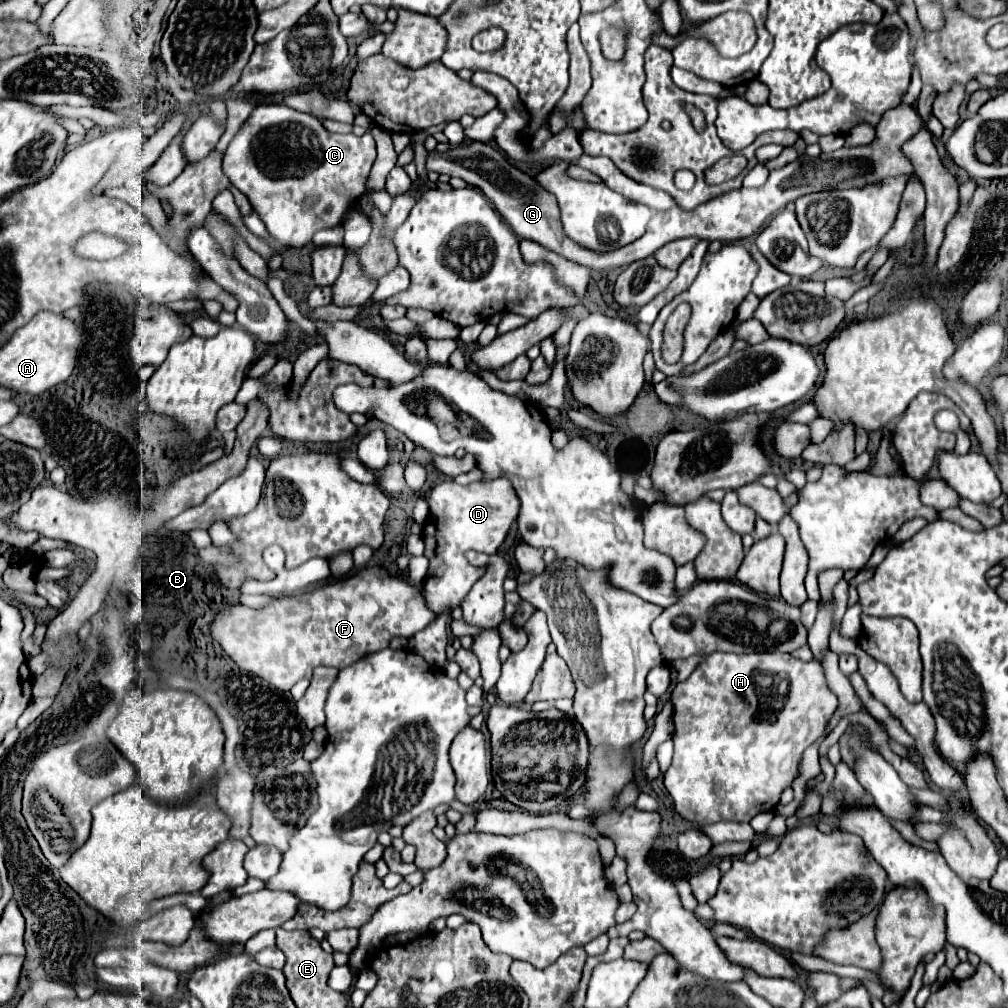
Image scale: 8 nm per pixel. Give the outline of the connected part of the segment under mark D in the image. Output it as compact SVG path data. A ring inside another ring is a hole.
M508 479L476 481L470 485L446 481L430 491L428 505L430 515L422 531L422 539L426 543L424 555L430 561L430 569L424 579L424 599L434 613L440 613L444 607L458 607L472 585L484 575L484 569L466 561L466 551L474 549L494 555L506 539L510 525L518 517L520 499Z

